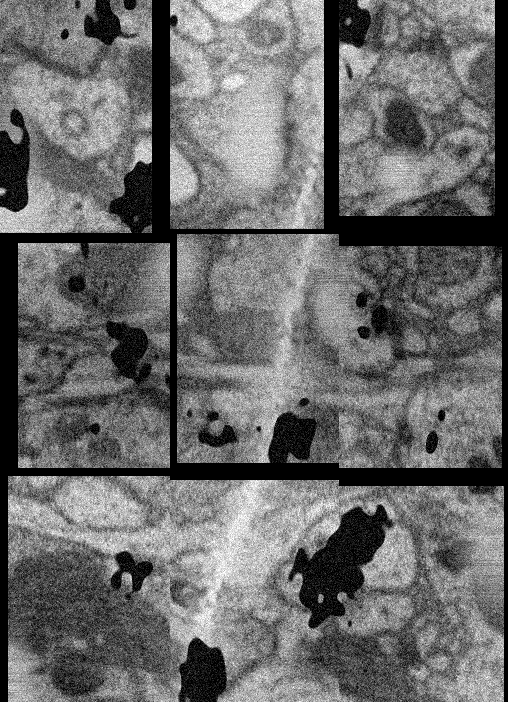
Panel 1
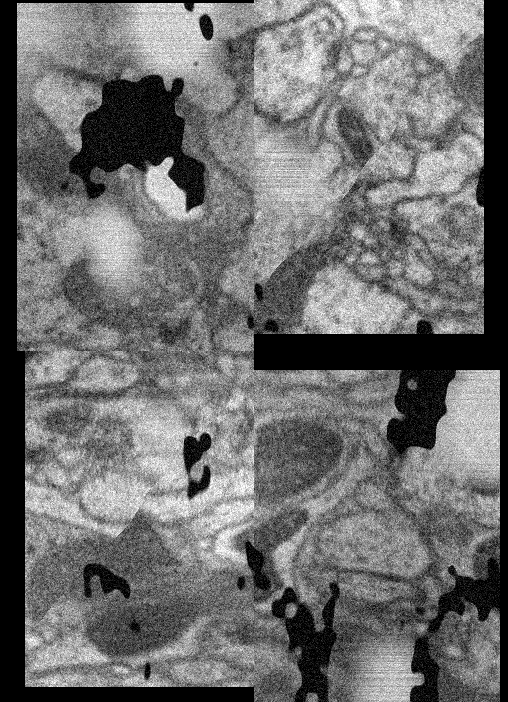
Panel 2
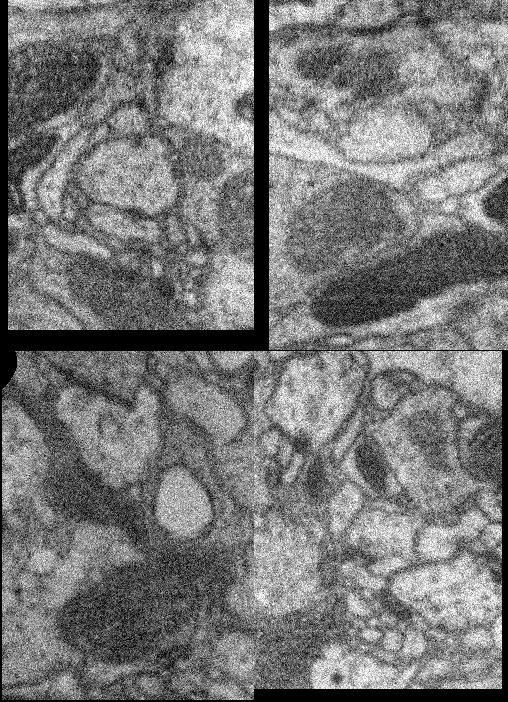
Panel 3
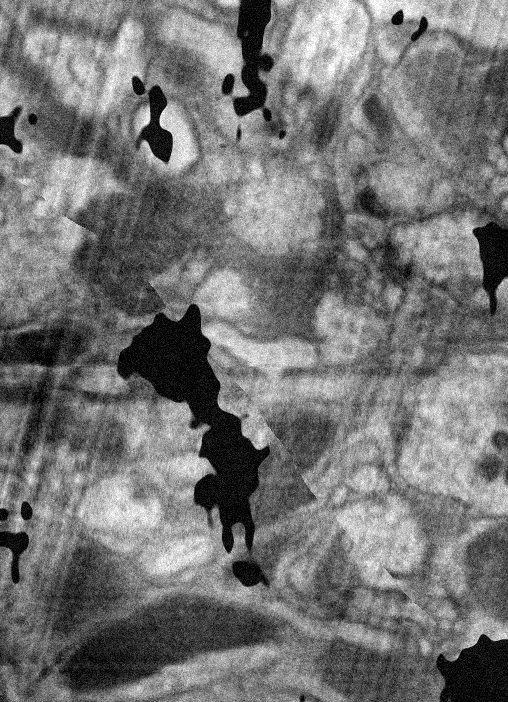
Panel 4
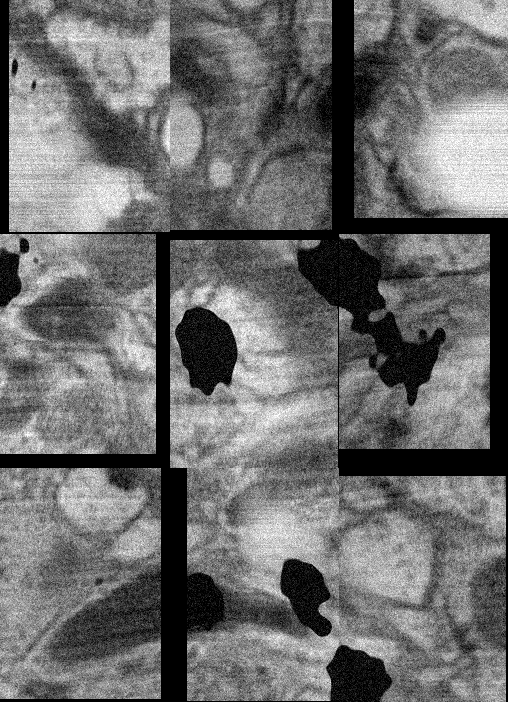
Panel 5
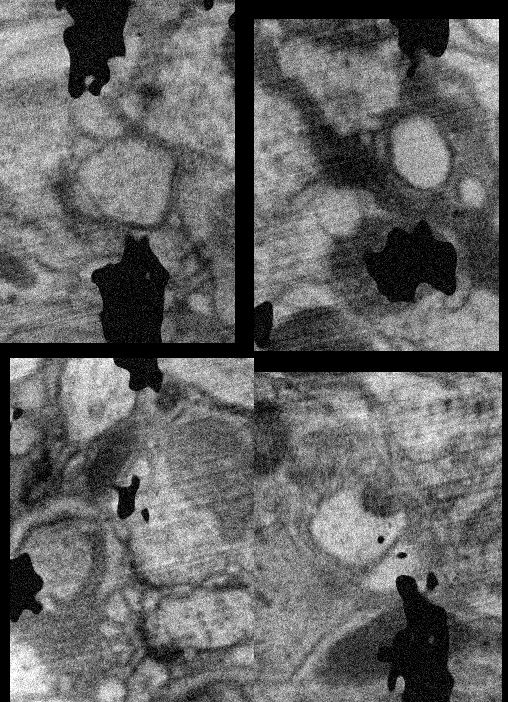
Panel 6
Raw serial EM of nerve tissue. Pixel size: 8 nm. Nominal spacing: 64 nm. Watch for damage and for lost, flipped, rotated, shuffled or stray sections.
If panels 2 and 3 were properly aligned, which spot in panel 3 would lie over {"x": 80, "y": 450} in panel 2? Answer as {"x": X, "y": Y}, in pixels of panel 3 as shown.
{"x": 344, "y": 91}

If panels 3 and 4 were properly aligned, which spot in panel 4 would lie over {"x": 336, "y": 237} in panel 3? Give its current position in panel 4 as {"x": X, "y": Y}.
{"x": 77, "y": 604}

